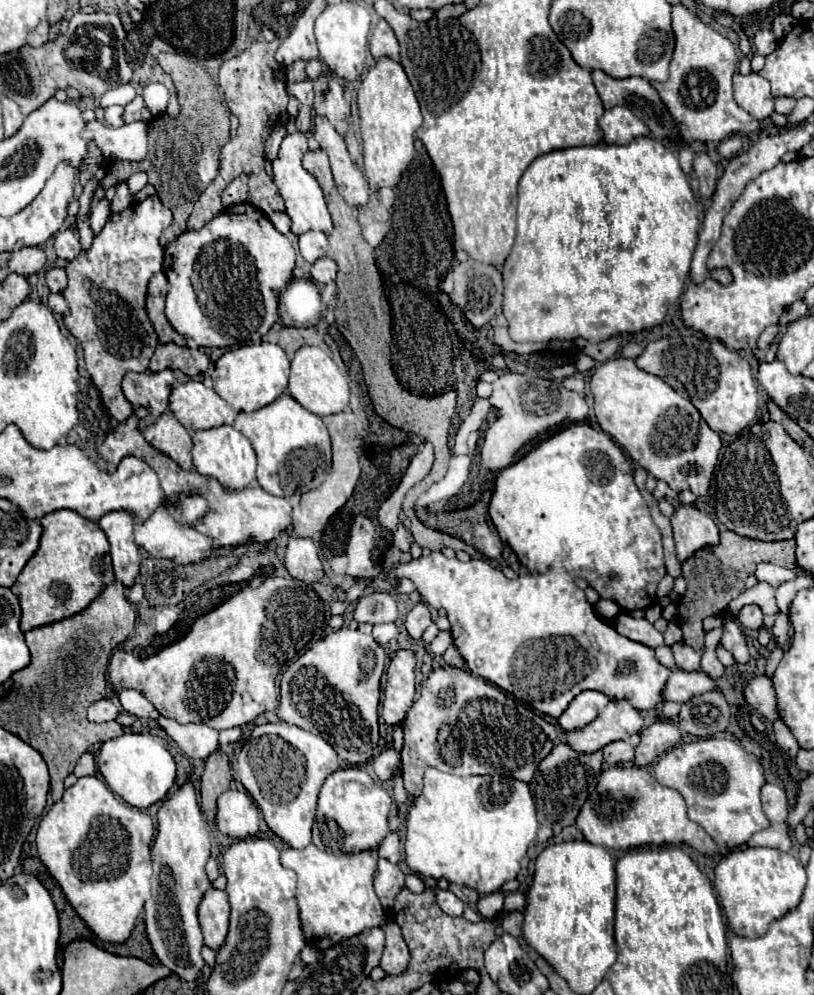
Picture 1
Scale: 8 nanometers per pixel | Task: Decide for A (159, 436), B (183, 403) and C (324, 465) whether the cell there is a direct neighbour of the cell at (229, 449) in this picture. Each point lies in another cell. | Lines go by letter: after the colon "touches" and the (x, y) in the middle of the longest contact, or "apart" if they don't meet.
A: touches (190, 450)
B: touches (211, 427)
C: touches (250, 443)

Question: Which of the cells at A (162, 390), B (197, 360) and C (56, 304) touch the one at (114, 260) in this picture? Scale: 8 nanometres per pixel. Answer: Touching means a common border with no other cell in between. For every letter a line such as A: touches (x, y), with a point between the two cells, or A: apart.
A: touches (122, 388)
B: touches (151, 357)
C: touches (67, 304)

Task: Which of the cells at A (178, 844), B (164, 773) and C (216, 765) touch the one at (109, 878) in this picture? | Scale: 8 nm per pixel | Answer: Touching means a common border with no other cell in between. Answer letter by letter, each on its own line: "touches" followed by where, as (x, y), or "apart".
A: touches (151, 871)
B: touches (121, 797)
C: apart

